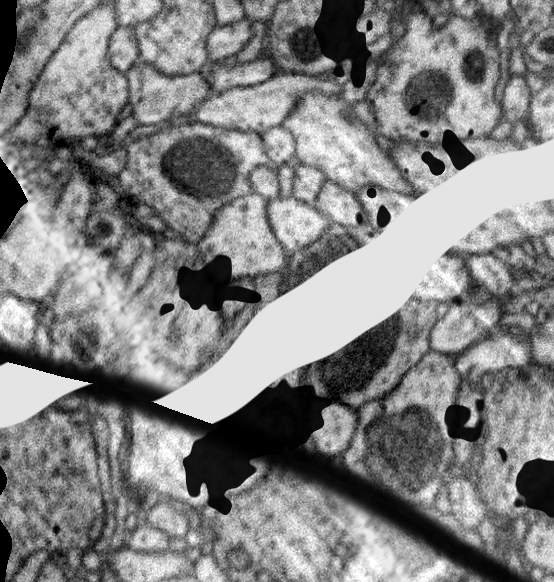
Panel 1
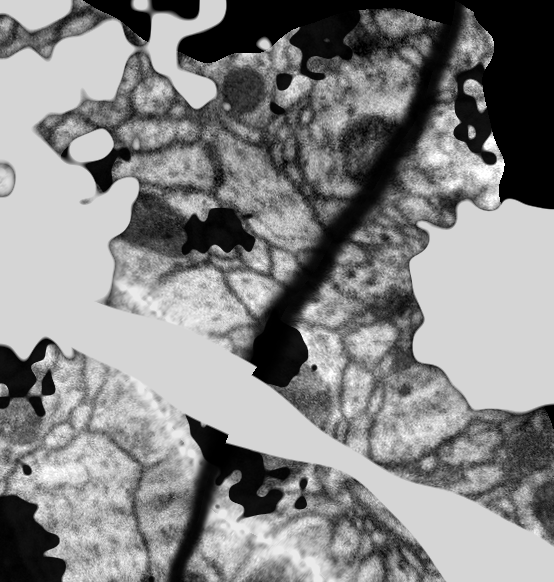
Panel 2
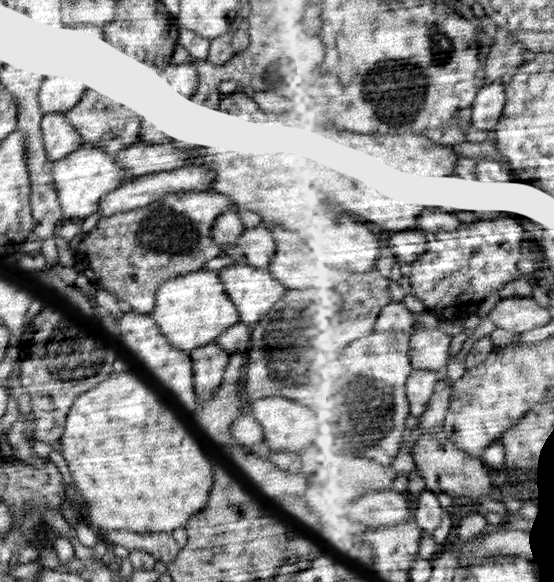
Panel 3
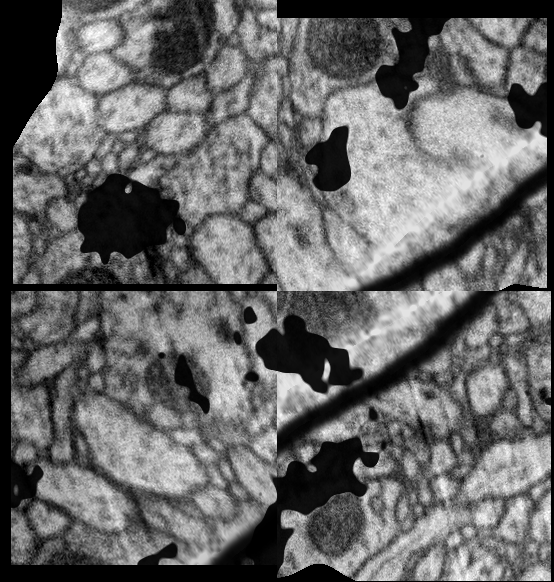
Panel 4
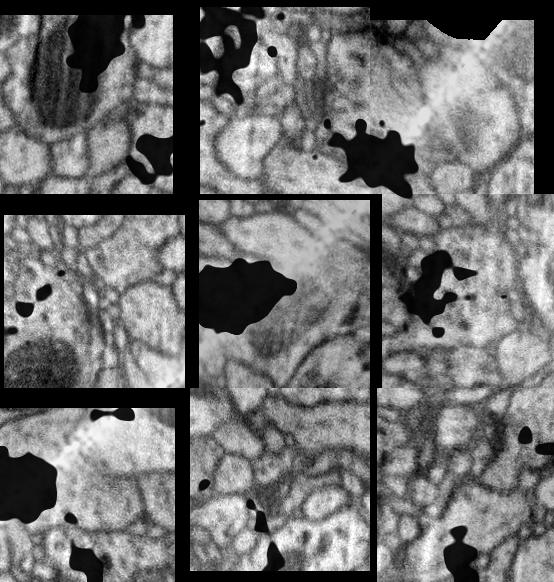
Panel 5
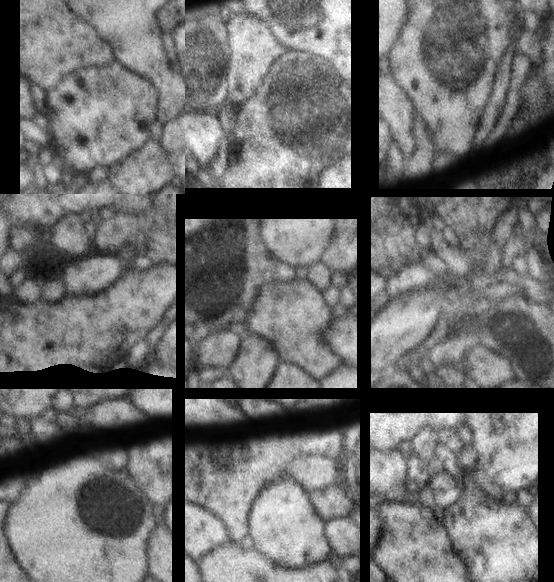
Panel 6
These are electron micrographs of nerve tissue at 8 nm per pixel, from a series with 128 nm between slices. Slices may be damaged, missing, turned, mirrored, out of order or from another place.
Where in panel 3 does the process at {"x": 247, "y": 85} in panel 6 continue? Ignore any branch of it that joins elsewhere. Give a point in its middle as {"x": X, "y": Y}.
{"x": 519, "y": 314}

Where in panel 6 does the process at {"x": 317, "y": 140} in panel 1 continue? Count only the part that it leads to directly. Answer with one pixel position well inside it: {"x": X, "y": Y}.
{"x": 294, "y": 317}

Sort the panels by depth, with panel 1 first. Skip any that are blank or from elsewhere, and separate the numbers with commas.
1, 2, 3, 4, 5, 6

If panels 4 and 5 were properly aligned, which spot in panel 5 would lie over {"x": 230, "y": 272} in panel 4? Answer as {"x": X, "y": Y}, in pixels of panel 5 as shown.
{"x": 166, "y": 331}

